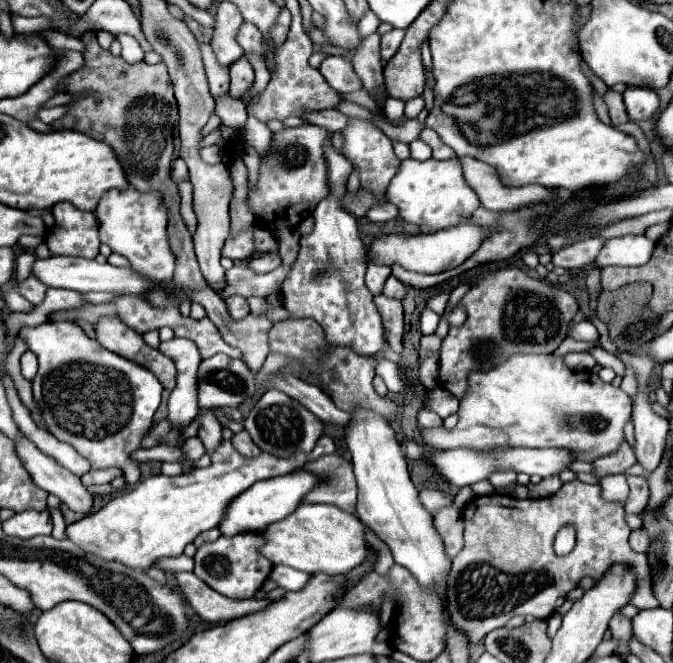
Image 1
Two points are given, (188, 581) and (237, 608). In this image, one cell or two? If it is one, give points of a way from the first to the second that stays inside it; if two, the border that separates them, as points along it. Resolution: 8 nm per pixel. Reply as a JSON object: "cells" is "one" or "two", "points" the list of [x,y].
{"cells":"one","points":[[206,613]]}

